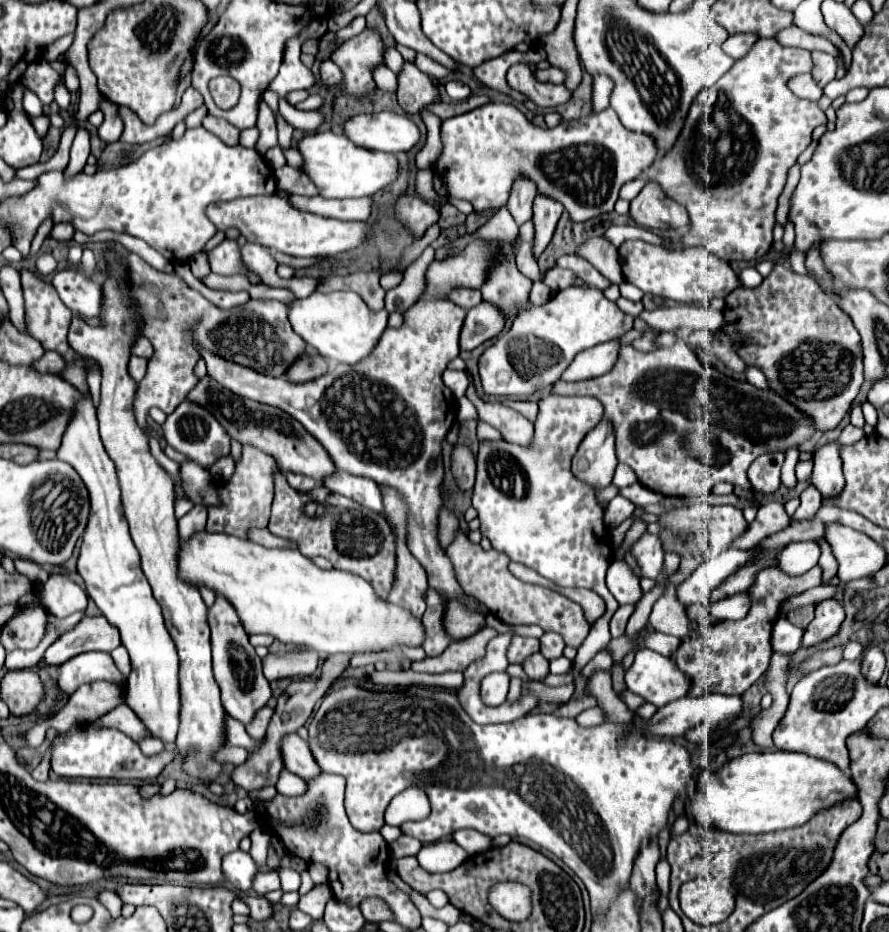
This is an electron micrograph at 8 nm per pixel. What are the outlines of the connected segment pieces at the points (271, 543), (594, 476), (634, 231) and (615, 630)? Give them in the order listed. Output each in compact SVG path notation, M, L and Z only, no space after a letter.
M251 529L251 531L247 533L247 539L255 541L255 543L259 543L259 545L263 545L263 547L291 547L291 549L297 549L295 543L287 543L287 541L283 541L283 539L275 537L275 535L271 535L267 529Z
M599 423L581 441L573 457L571 471L579 481L599 491L611 485L615 467L617 467L615 435L607 423Z
M611 225L605 233L605 237L615 245L623 245L625 241L629 239L641 239L641 241L647 241L647 243L653 243L653 245L665 245L667 239L661 237L661 235L655 235L653 231L645 231L643 227L637 227L637 225Z
M621 605L615 615L611 617L611 635L613 637L621 637L625 633L625 625L627 625L627 619L631 617L631 613L635 611L635 605Z

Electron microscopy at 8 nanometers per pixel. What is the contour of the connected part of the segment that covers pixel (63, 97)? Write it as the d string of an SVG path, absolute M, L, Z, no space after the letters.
M61 75L61 77L59 77L59 85L55 87L55 103L57 103L59 107L67 109L70 101L70 94L67 93L67 87L65 87L65 79L63 79L63 75Z

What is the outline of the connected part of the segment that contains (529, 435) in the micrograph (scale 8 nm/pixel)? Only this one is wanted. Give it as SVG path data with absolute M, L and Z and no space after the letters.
M465 369L467 377L469 377L469 387L467 387L467 399L477 407L477 415L479 421L485 421L489 425L493 425L495 429L501 431L503 439L511 441L511 443L519 443L519 445L527 445L533 439L533 423L527 421L523 415L519 415L517 411L511 411L509 407L503 407L501 403L487 403L483 401L477 391L475 391L475 383L471 373Z

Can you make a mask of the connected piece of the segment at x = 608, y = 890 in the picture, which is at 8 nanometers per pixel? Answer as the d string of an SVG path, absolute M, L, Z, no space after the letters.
M345 685L345 687L339 687L339 689L331 691L329 695L323 697L321 707L317 709L317 713L313 715L313 719L309 723L307 743L309 743L311 755L313 755L313 759L315 759L315 763L319 765L321 771L337 773L337 775L343 775L347 779L345 809L347 809L349 821L359 831L363 831L363 833L379 831L383 827L383 813L385 813L389 801L397 793L401 793L405 787L411 787L411 785L413 787L423 787L427 791L429 799L431 799L431 815L423 821L405 823L401 827L405 835L411 835L411 837L419 839L421 843L435 843L439 839L451 837L459 829L477 829L477 831L487 833L491 837L507 833L507 835L511 835L511 839L535 841L539 847L555 853L565 865L569 865L583 879L583 883L585 883L585 887L591 895L591 905L597 911L597 915L601 915L609 907L611 899L615 899L619 887L629 883L635 855L639 853L641 845L649 837L657 837L657 833L667 825L667 815L669 815L669 809L671 809L675 797L687 787L687 781L691 779L691 763L689 763L689 753L685 751L685 747L681 747L679 743L673 743L673 741L665 741L665 739L639 737L637 733L629 735L625 729L627 729L627 725L613 725L613 723L603 723L603 725L597 725L597 727L583 729L575 723L575 719L559 719L553 713L525 715L517 721L503 723L503 725L477 725L477 723L471 721L471 717L467 717L467 713L459 705L453 691L429 689L429 687L409 687L409 689L393 691L393 693L389 693L389 691L375 693L375 691L355 687L355 685Z

